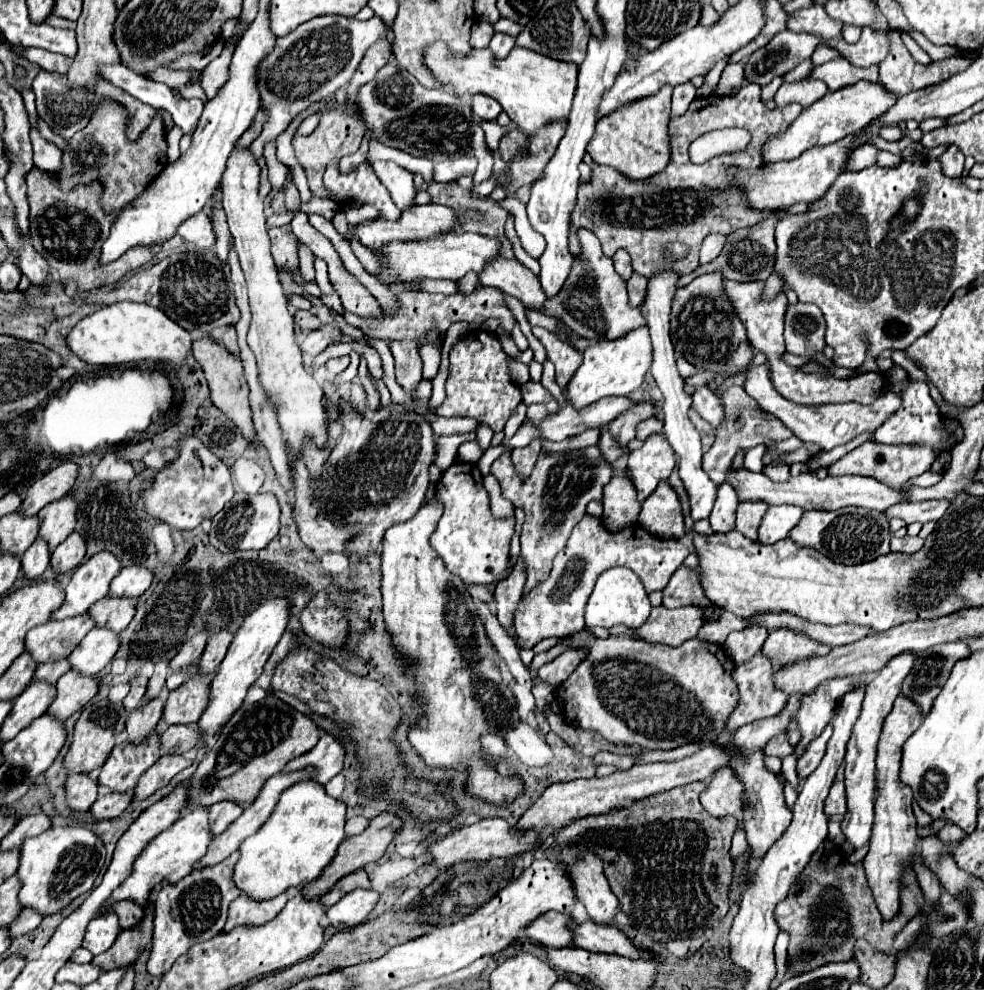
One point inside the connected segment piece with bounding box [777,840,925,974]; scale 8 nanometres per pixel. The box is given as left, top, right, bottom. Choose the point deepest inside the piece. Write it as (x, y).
(829, 907)

